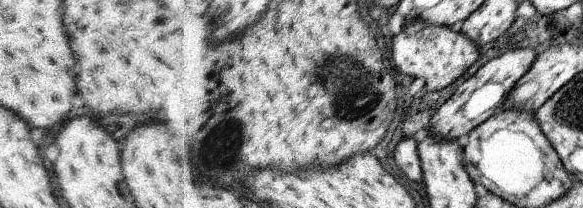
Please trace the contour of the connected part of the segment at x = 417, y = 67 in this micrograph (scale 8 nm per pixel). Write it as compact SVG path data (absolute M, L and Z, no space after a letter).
M425 20L405 23L403 31L390 38L390 50L397 69L413 78L425 77L425 90L430 92L445 89L457 81L480 56L477 45L463 32L451 31L447 26L432 26Z

